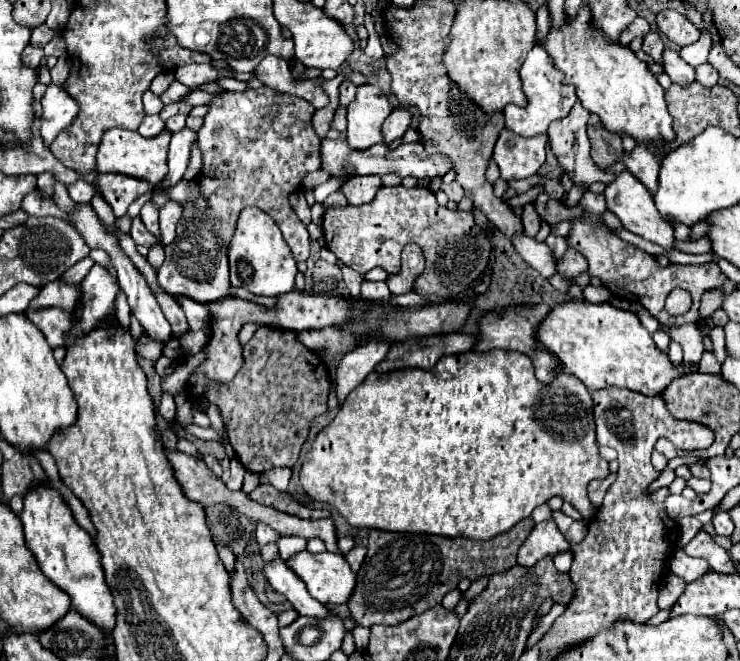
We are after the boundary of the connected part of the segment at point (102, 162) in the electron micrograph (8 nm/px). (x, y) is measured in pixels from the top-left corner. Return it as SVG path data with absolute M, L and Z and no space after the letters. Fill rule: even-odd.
M112 128L110 132L104 132L102 144L98 148L98 172L116 172L138 180L146 180L150 182L150 186L158 186L168 174L166 154L168 154L170 136L172 134L166 130L160 132L156 138L144 138L138 132L120 130L120 128Z

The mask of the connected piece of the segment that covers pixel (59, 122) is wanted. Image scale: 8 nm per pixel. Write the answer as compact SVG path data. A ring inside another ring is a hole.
M50 84L42 98L42 116L40 116L40 136L48 144L54 142L56 134L66 128L78 114L78 104L72 96L66 96L60 86Z

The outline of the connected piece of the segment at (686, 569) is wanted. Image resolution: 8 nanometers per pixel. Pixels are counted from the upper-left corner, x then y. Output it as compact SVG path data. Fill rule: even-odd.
M674 550L674 556L670 558L670 572L674 572L676 576L680 576L684 582L692 582L696 580L700 574L704 574L706 568L706 560L698 560L698 558L690 558L686 556L682 550Z

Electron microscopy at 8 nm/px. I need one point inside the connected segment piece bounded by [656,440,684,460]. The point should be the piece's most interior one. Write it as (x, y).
(666, 447)

